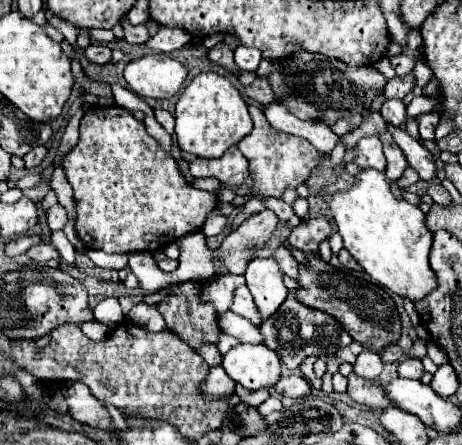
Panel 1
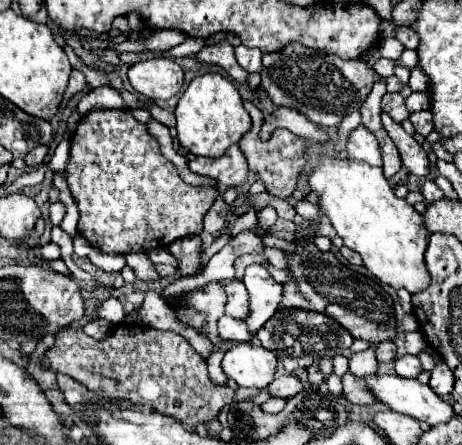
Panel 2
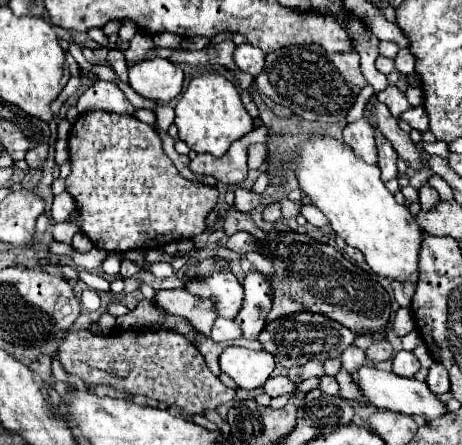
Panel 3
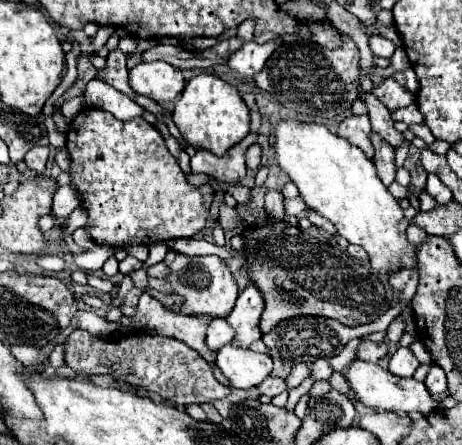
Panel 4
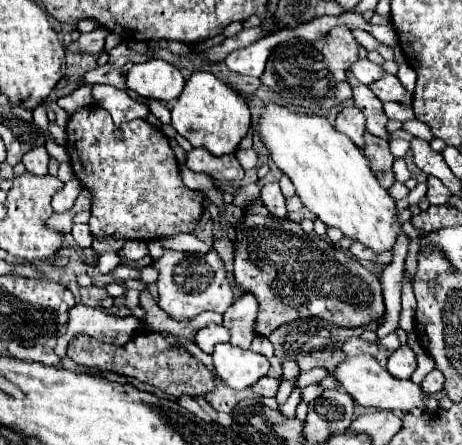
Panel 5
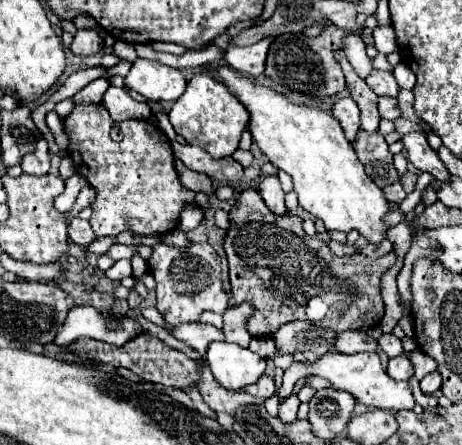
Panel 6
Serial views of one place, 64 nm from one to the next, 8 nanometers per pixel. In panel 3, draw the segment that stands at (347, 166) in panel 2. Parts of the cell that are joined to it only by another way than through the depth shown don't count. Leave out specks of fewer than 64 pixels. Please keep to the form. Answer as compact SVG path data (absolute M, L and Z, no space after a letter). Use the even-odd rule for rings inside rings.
M312 136L308 142L302 142L294 154L294 160L288 160L290 168L296 168L300 188L306 196L312 198L312 204L322 210L328 218L332 230L344 238L344 242L352 248L358 248L364 254L364 260L382 278L398 280L398 282L418 282L418 252L422 246L422 230L416 222L416 216L410 214L408 206L398 204L384 186L380 178L380 168L366 164L360 160L348 146L340 144L328 136Z

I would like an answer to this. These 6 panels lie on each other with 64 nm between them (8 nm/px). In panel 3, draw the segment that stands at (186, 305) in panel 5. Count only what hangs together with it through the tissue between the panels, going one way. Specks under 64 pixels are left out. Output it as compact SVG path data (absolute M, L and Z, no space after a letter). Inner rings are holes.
M204 260L188 266L188 282L186 290L202 296L202 298L216 298L216 310L224 318L234 318L240 312L244 288L236 280L232 272L220 272L214 260ZM196 276L196 278L194 278ZM200 276L208 276L200 282Z

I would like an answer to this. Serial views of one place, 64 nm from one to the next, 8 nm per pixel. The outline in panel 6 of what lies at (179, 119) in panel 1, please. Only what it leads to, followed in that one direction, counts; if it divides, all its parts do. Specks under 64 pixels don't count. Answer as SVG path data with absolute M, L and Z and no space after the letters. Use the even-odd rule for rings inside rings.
M194 74L186 86L186 92L174 102L172 110L168 112L168 118L176 134L180 134L188 144L204 148L210 156L224 158L232 156L238 148L250 114L246 106L236 96L232 96L232 92L222 82L218 82L210 74Z

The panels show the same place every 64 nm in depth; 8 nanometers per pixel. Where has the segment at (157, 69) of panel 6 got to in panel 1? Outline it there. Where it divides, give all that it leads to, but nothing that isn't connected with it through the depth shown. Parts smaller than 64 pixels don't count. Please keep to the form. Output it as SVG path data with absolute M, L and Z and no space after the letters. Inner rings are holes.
M148 54L130 60L124 80L142 98L172 98L184 84L188 70L168 54Z

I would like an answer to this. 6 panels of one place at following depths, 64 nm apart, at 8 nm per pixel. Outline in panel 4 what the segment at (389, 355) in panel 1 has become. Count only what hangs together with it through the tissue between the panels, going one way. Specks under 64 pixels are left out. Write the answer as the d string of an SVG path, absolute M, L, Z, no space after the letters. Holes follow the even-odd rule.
M362 342L358 348L358 358L368 362L378 362L388 354L388 348L384 342Z

